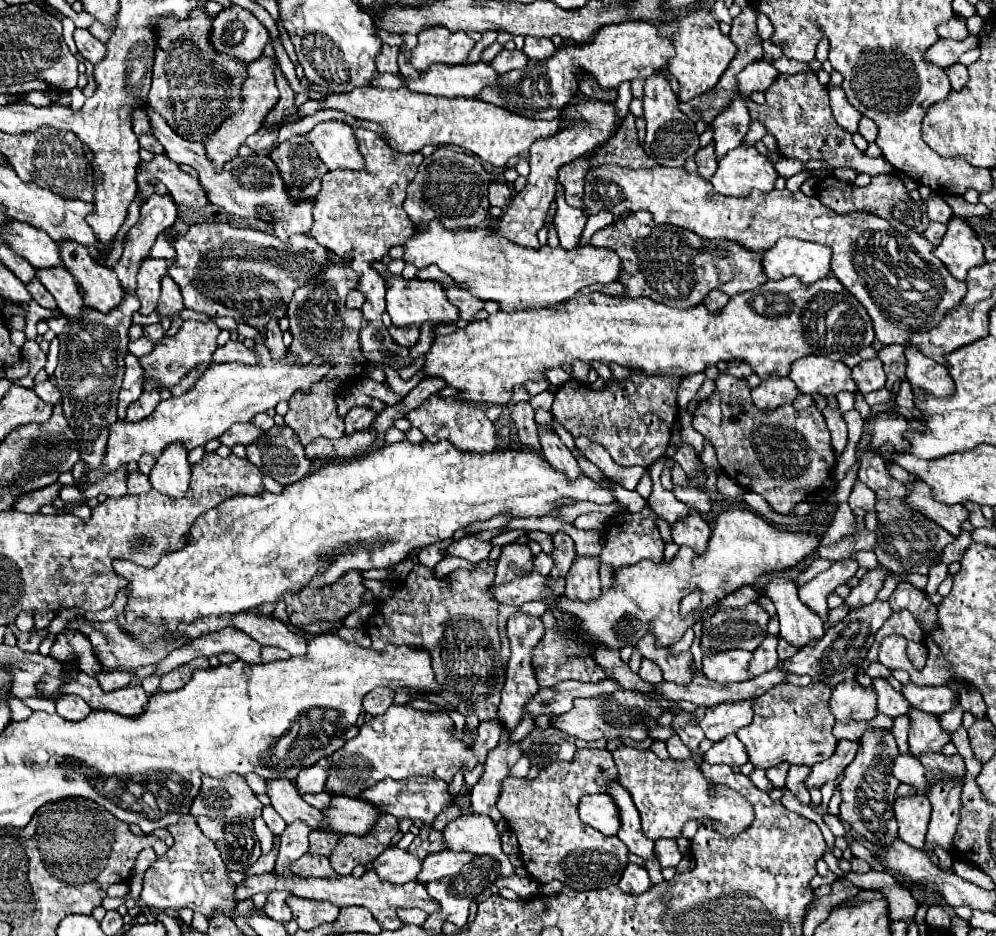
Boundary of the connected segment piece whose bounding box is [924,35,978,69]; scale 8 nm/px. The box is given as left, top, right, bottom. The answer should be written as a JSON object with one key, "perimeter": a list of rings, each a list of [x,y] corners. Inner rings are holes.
{"perimeter":[[[970,35],[964,41],[954,41],[954,39],[938,39],[938,43],[934,43],[928,53],[924,55],[930,63],[946,69],[954,63],[958,63],[958,57],[970,49],[978,47],[978,37]]]}

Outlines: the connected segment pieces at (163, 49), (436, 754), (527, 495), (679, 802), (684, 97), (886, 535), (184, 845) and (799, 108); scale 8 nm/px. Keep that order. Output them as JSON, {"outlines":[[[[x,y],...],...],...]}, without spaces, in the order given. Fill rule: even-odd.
{"outlines":[[[[202,9],[184,23],[172,23],[172,19],[160,23],[160,47],[156,49],[152,89],[148,93],[152,109],[164,115],[180,137],[196,143],[204,141],[228,115],[232,115],[232,111],[236,111],[236,107],[240,107],[240,83],[244,83],[246,67],[246,63],[236,63],[212,51],[208,43],[210,25],[212,19],[206,17]]],[[[390,705],[390,709],[364,723],[354,739],[332,755],[332,771],[328,775],[328,789],[334,795],[360,797],[360,793],[378,781],[390,777],[404,781],[416,775],[444,779],[452,783],[452,777],[462,771],[472,771],[478,763],[470,747],[462,739],[452,735],[454,723],[446,711],[418,711],[410,705]]],[[[404,439],[394,445],[372,449],[350,461],[326,463],[298,483],[286,485],[278,495],[268,491],[254,497],[236,495],[196,519],[188,547],[164,555],[154,569],[140,567],[132,561],[116,561],[114,569],[130,581],[126,619],[134,621],[134,617],[144,615],[156,625],[164,623],[172,633],[182,621],[192,623],[200,617],[238,615],[262,603],[276,603],[286,591],[296,593],[304,587],[332,585],[340,575],[352,569],[388,569],[404,561],[414,549],[444,541],[452,537],[454,531],[466,529],[474,521],[492,519],[500,513],[512,517],[544,517],[560,507],[564,499],[602,505],[612,503],[612,479],[606,477],[606,481],[606,485],[600,485],[584,473],[570,481],[532,449],[504,449],[480,455],[460,451],[448,441],[410,443]]],[[[624,745],[612,751],[612,757],[618,767],[622,787],[632,795],[634,805],[640,811],[644,835],[652,841],[680,837],[684,823],[692,819],[710,819],[715,831],[726,837],[746,831],[754,821],[752,805],[738,791],[708,781],[692,757],[684,761],[668,757],[662,761],[650,749],[640,751]],[[710,789],[716,791],[716,797],[710,795]]],[[[704,9],[692,11],[682,19],[674,19],[670,33],[668,33],[668,21],[660,23],[658,35],[662,35],[664,39],[672,39],[670,43],[676,49],[676,55],[674,55],[674,59],[670,59],[666,69],[680,83],[680,91],[678,91],[680,103],[690,101],[690,99],[710,91],[718,83],[718,79],[722,77],[722,73],[726,71],[726,67],[730,65],[730,61],[736,55],[736,47],[730,43],[730,39],[726,35],[722,35],[716,17]]],[[[878,499],[876,503],[878,513],[878,527],[876,527],[876,547],[872,549],[878,557],[878,563],[886,567],[896,577],[906,577],[908,573],[928,575],[930,567],[940,561],[942,551],[954,537],[944,531],[940,525],[932,523],[932,519],[924,517],[922,513],[910,509],[904,499]]],[[[182,815],[182,819],[170,825],[168,831],[174,837],[174,847],[170,847],[164,857],[158,857],[152,867],[146,869],[144,889],[140,893],[144,903],[154,911],[188,907],[204,913],[206,917],[212,915],[212,911],[228,911],[228,915],[232,915],[236,907],[236,899],[232,895],[234,883],[220,859],[220,851],[216,851],[216,845],[200,831],[196,817]]],[[[796,73],[796,75],[778,75],[774,83],[766,91],[766,103],[756,105],[748,99],[750,117],[764,123],[768,133],[776,137],[778,151],[782,157],[798,159],[798,161],[826,161],[828,167],[852,167],[860,173],[868,175],[880,175],[880,173],[894,173],[894,169],[882,159],[872,159],[856,151],[852,137],[844,135],[840,127],[836,127],[836,121],[832,117],[830,105],[828,105],[828,89],[818,83],[816,73]]]]}

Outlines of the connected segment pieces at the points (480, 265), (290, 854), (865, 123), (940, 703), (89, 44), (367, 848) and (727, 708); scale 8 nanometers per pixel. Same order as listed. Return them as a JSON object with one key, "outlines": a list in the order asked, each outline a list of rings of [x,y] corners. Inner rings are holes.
{"outlines":[[[[432,219],[426,229],[416,227],[416,233],[412,239],[404,243],[404,261],[412,263],[418,269],[424,269],[428,265],[438,265],[446,275],[452,277],[456,285],[470,291],[476,299],[482,301],[496,301],[500,311],[520,311],[530,307],[556,307],[578,293],[578,289],[592,285],[592,283],[612,283],[618,279],[620,273],[620,261],[614,251],[608,249],[596,249],[596,247],[574,247],[570,251],[562,247],[540,247],[540,249],[526,249],[520,247],[506,237],[500,237],[492,233],[486,227],[476,229],[446,229],[438,219]]],[[[294,821],[286,825],[284,833],[280,835],[280,853],[274,869],[278,875],[292,875],[288,867],[292,861],[302,857],[310,849],[308,839],[310,832],[310,828],[302,821]]],[[[862,117],[860,119],[860,127],[858,127],[858,133],[866,139],[866,141],[876,141],[876,135],[878,135],[878,127],[876,127],[876,123],[872,123],[870,119],[866,119],[866,117]]],[[[908,683],[902,687],[902,695],[910,703],[910,707],[924,711],[924,713],[932,713],[932,715],[950,711],[952,703],[956,703],[956,693],[948,689],[946,685],[918,687],[914,683]]],[[[76,29],[74,41],[76,41],[76,45],[78,45],[80,55],[82,55],[86,61],[90,61],[90,63],[96,65],[100,59],[104,59],[104,55],[106,55],[106,45],[100,43],[90,31],[86,31],[86,29]]],[[[380,813],[372,831],[368,835],[342,835],[338,841],[330,862],[340,876],[350,875],[357,865],[366,865],[376,859],[388,845],[390,839],[398,833],[398,819],[386,813]]],[[[724,703],[724,707],[706,709],[700,727],[704,729],[706,739],[720,741],[726,735],[736,733],[740,727],[746,727],[752,721],[752,703]]]]}

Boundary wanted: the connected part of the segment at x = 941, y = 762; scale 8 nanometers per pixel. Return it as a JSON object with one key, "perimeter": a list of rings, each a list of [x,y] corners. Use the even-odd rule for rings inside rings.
{"perimeter":[[[926,751],[926,753],[920,753],[918,761],[924,765],[926,769],[926,781],[928,783],[934,783],[938,779],[956,779],[956,777],[962,777],[964,771],[966,771],[966,765],[964,765],[964,759],[960,755],[942,755],[942,753],[932,753],[932,751]]]}

